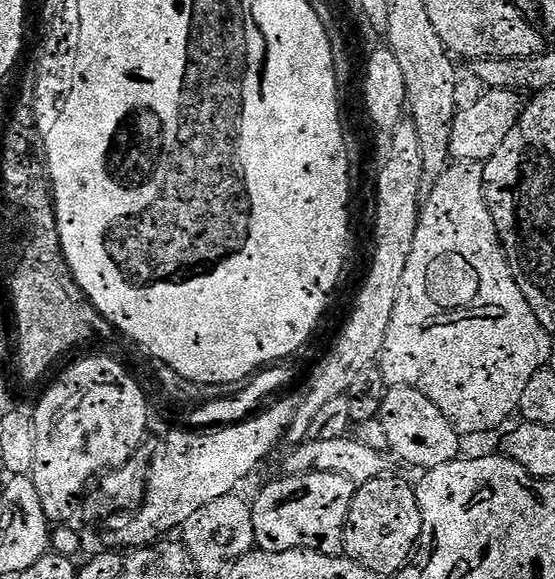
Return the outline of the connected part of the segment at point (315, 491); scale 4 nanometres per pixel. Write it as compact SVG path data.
M304 472L301 476L281 475L280 480L272 480L251 501L254 522L255 547L262 551L290 551L305 548L328 556L344 556L344 527L350 514L350 502L358 485L342 474L329 472Z

